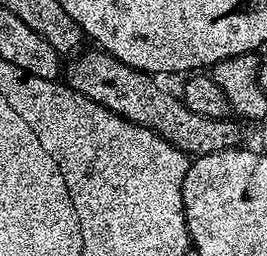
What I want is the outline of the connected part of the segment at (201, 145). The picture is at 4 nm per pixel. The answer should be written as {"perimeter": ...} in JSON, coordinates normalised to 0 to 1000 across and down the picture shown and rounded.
{"perimeter":[[[303,195],[281,223],[258,227],[232,262],[236,320],[292,363],[307,363],[307,379],[337,379],[337,395],[382,410],[404,434],[423,434],[442,457],[581,512],[633,566],[667,578],[708,613],[865,590],[903,570],[895,477],[869,480],[865,461],[742,457],[742,441],[697,426],[663,375],[655,387],[637,359],[610,355],[584,328],[596,320],[551,277],[502,270],[397,199],[341,195]]]}

